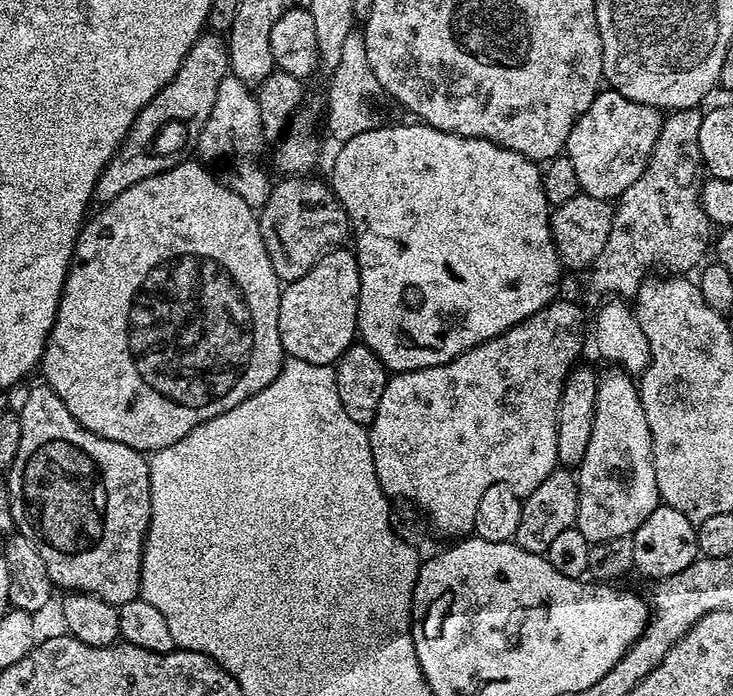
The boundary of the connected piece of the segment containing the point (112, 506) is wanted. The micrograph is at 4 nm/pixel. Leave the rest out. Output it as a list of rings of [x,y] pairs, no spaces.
[[[37,382],[28,392],[24,405],[18,409],[22,438],[18,438],[18,454],[14,454],[14,462],[6,473],[10,486],[10,510],[14,510],[15,531],[19,535],[30,538],[34,542],[34,550],[42,554],[42,562],[46,562],[46,574],[50,574],[53,585],[57,589],[64,588],[65,593],[85,592],[91,596],[102,598],[107,604],[122,605],[137,599],[140,595],[140,571],[142,570],[142,554],[144,553],[144,538],[148,534],[150,522],[150,474],[145,453],[134,450],[130,446],[122,446],[122,442],[110,442],[90,430],[86,430],[66,410],[62,398],[54,394],[49,384]]]

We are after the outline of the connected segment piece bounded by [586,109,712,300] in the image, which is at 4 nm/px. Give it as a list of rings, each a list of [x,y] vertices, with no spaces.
[[[675,109],[662,121],[658,141],[648,159],[647,166],[638,181],[628,186],[617,197],[613,205],[612,226],[602,251],[594,258],[587,269],[586,282],[589,290],[601,298],[621,298],[624,300],[635,297],[643,284],[646,272],[662,270],[664,274],[688,274],[693,267],[701,262],[710,240],[712,223],[702,210],[700,204],[700,190],[704,180],[701,151],[698,149],[698,132],[701,129],[703,113],[697,109]]]

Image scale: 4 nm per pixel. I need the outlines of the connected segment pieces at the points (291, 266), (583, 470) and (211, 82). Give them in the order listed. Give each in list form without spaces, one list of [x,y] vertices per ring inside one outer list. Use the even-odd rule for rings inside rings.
[[[283,177],[273,185],[271,193],[259,209],[262,242],[266,242],[266,254],[274,266],[274,274],[282,282],[302,278],[318,258],[322,258],[333,248],[341,247],[344,239],[349,239],[348,215],[333,195],[327,183],[320,183],[307,177]]]
[[[618,368],[608,370],[597,379],[593,433],[576,472],[579,506],[575,527],[591,544],[633,534],[660,504],[657,475],[652,462],[652,439],[645,411],[642,410],[639,387],[626,372]]]
[[[201,34],[178,66],[178,74],[174,74],[169,84],[158,90],[134,118],[120,149],[112,155],[98,178],[95,199],[100,199],[101,205],[108,204],[118,198],[122,190],[130,190],[130,186],[142,182],[142,178],[154,178],[154,174],[162,174],[189,159],[202,134],[202,126],[206,126],[206,118],[210,118],[210,110],[214,110],[218,82],[229,74],[225,41],[216,34]]]

